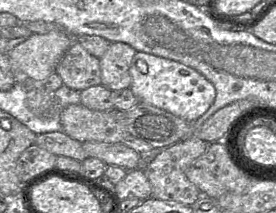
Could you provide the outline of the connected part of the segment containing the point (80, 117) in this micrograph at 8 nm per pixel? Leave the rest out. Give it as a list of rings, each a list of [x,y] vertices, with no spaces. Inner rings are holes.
[[[81,103],[60,110],[62,131],[83,143],[86,141],[118,143],[128,136],[124,111],[92,110]]]

